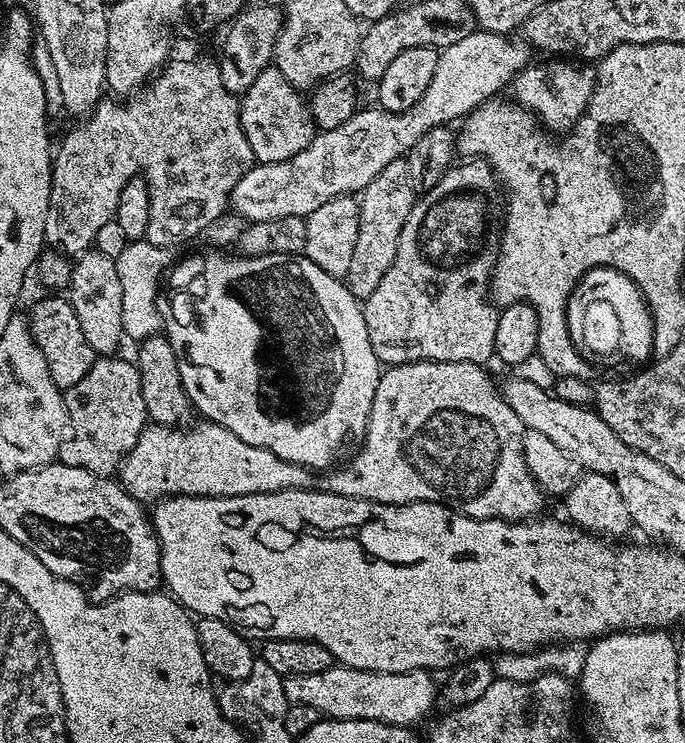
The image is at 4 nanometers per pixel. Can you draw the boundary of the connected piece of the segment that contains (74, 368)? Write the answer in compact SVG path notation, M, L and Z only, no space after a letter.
M48 294L27 313L29 330L33 340L46 358L50 376L61 390L74 386L74 382L82 382L90 370L90 366L98 359L96 351L86 342L86 334L82 334L82 326L78 326L78 314L74 314L72 304L63 295Z

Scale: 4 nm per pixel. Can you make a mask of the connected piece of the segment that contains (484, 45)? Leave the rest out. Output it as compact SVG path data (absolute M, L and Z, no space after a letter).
M475 30L468 37L462 38L460 42L454 42L453 45L440 52L438 67L434 70L434 78L430 78L430 86L426 86L426 94L422 94L422 98L418 98L418 102L414 102L414 106L410 106L410 110L387 112L386 109L379 106L361 107L337 129L319 131L310 146L306 150L300 151L294 158L282 163L253 165L253 168L239 180L232 191L230 204L233 211L251 223L294 216L307 218L310 213L330 199L338 199L340 196L351 197L353 194L363 192L365 186L374 182L374 178L378 178L378 174L382 174L382 170L386 170L386 166L390 166L390 162L407 157L414 142L418 142L418 138L422 138L422 134L426 134L426 130L451 125L453 123L451 120L463 121L468 113L475 110L479 104L499 97L503 93L500 91L503 88L505 91L515 80L517 74L523 68L529 67L529 45L519 39L517 39L518 41L512 39L516 38Z

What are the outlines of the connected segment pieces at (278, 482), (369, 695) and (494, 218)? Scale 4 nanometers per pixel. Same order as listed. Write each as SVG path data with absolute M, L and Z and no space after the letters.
M199 422L193 428L168 427L149 423L142 430L134 450L118 469L118 483L141 502L159 502L170 496L253 496L263 492L284 492L288 488L311 489L313 473L300 464L291 464L262 446L250 446L220 424Z
M334 666L322 674L298 674L283 677L284 693L292 706L305 704L320 712L321 717L333 720L377 720L383 724L416 726L416 723L438 700L438 684L432 681L433 673L371 672L357 668Z
M472 158L449 168L443 178L429 192L423 193L410 210L410 218L406 218L406 226L402 226L402 238L398 238L398 254L394 254L394 262L390 270L386 270L386 278L378 282L374 294L370 294L362 304L366 318L366 334L370 334L370 346L380 360L381 365L407 364L410 357L422 360L437 360L438 362L470 362L471 364L487 365L487 360L493 359L496 347L494 334L498 334L498 318L500 313L497 305L490 299L492 272L496 269L496 258L500 254L501 233L504 230L506 204L502 199L502 185L492 170L491 164L483 158Z

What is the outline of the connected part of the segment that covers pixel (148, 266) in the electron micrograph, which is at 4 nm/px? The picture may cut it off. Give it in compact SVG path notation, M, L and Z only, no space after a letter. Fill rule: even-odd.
M131 241L114 259L118 270L118 280L122 289L122 328L125 337L130 341L141 342L157 335L163 327L163 313L156 306L158 284L162 282L167 270L175 263L175 249L154 246L148 241Z

